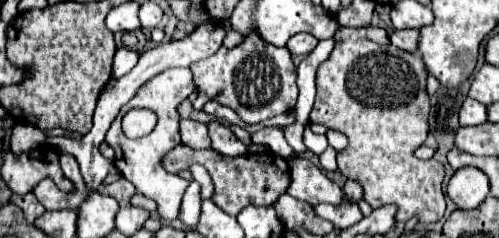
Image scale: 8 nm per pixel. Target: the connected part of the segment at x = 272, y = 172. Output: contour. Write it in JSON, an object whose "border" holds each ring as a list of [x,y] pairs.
{"border":[[[178,144],[176,148],[172,148],[164,158],[162,158],[162,166],[172,172],[172,174],[178,174],[180,170],[186,170],[190,168],[192,164],[202,164],[212,180],[214,180],[214,196],[212,200],[230,216],[238,216],[238,212],[250,204],[256,204],[256,206],[268,206],[268,204],[274,204],[278,200],[280,194],[286,192],[286,188],[290,186],[290,168],[288,168],[288,162],[278,156],[278,154],[272,154],[272,152],[260,152],[260,154],[244,154],[244,156],[236,156],[236,158],[230,158],[230,156],[224,156],[224,154],[218,154],[216,150],[212,148],[206,148],[206,150],[192,150],[184,144]]]}

